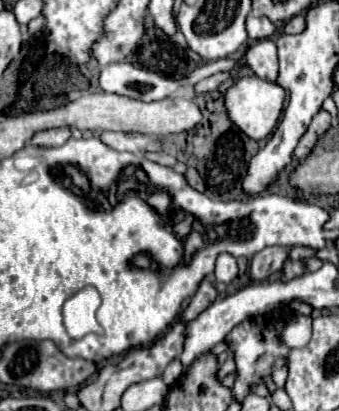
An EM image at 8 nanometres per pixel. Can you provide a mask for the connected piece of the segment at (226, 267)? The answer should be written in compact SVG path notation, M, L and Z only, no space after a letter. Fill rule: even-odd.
M223 253L217 257L217 265L215 265L215 281L221 283L231 283L237 277L237 261L233 255Z

